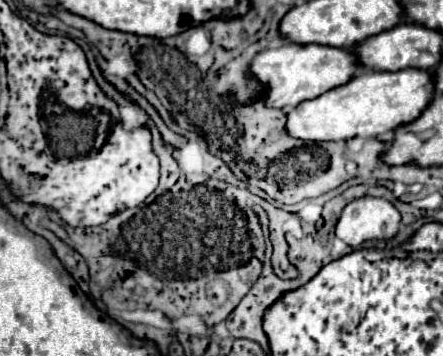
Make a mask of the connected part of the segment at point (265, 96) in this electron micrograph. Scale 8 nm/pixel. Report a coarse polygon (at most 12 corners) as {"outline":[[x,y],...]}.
{"outline":[[325,45],[265,49],[249,73],[267,107],[345,85],[355,57]]}

